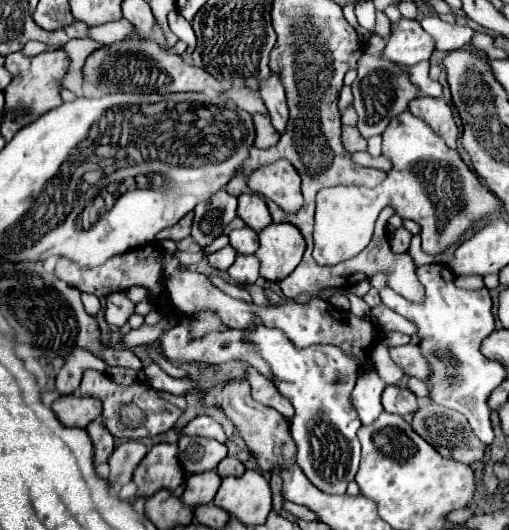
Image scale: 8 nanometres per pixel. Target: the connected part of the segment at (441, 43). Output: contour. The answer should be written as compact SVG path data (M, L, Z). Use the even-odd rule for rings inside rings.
M425 17L421 27L435 39L435 45L439 51L461 49L463 45L467 45L471 41L471 37L475 33L469 25L463 25L463 23L449 25L449 23L441 21L439 17Z

